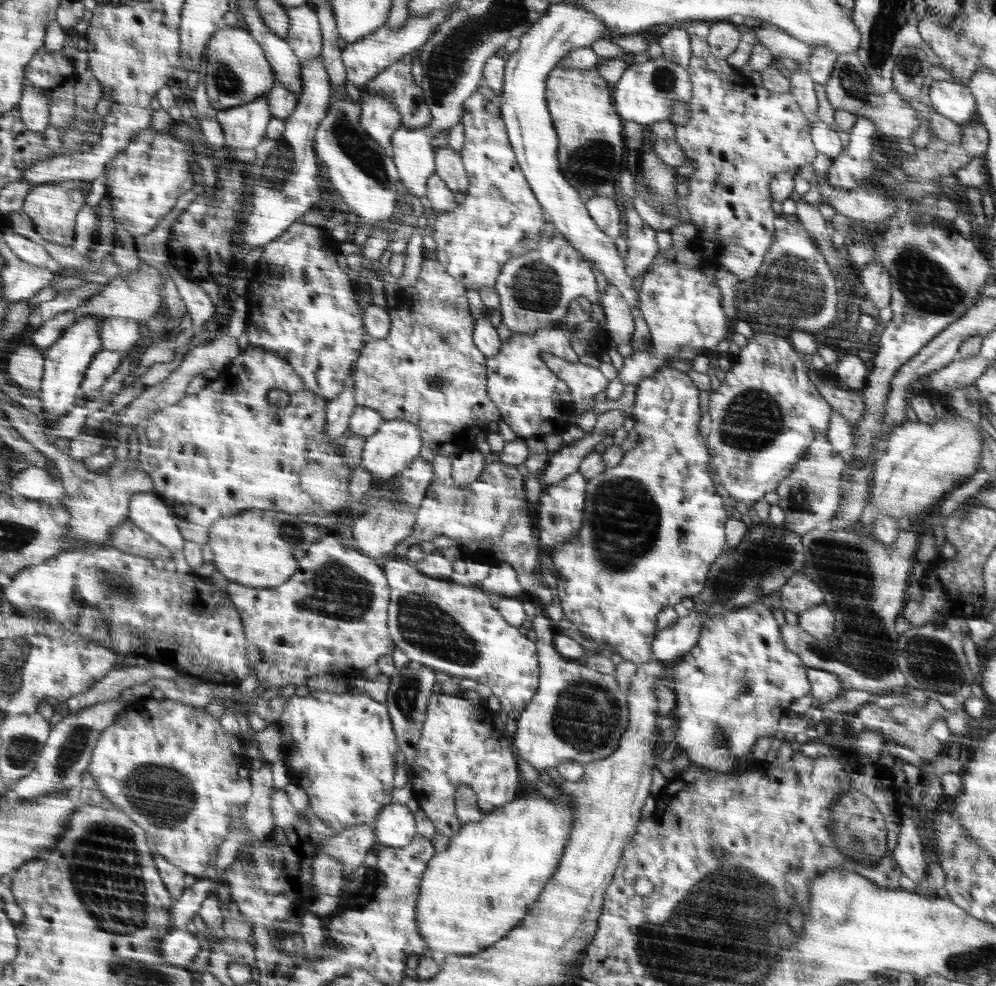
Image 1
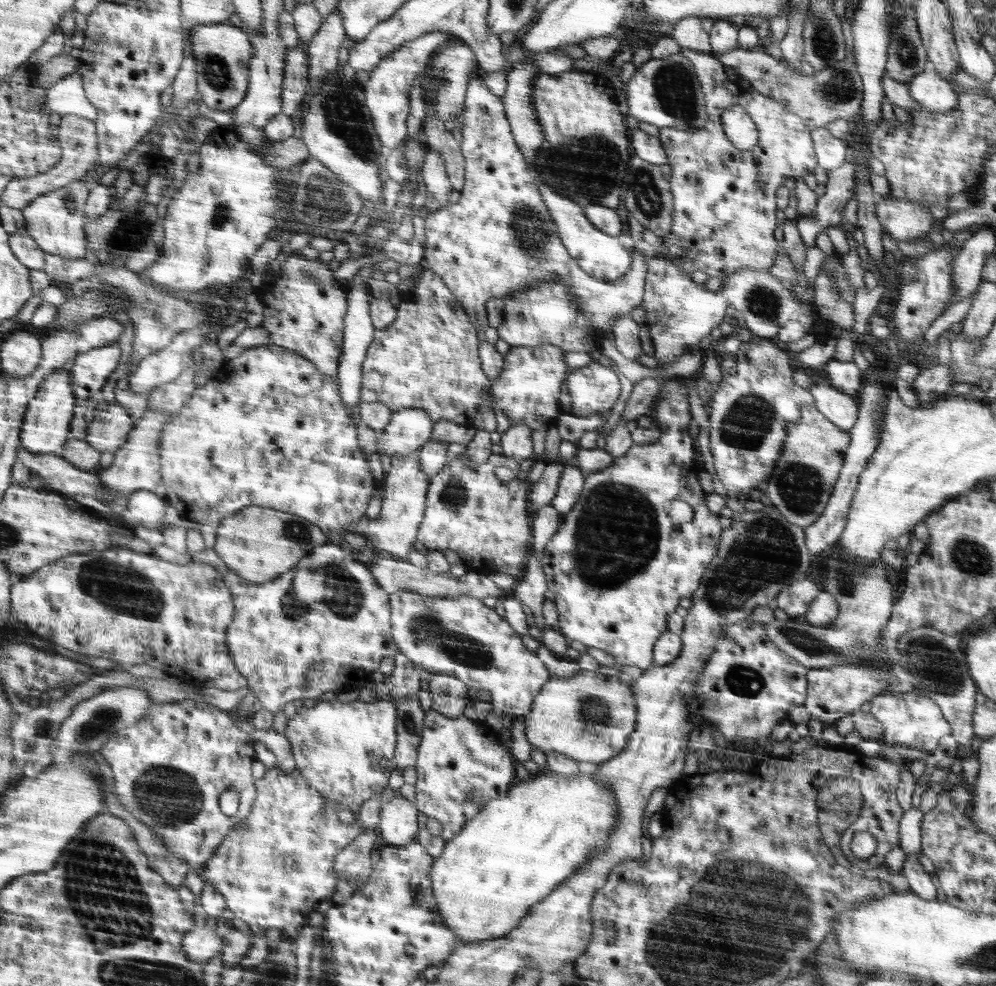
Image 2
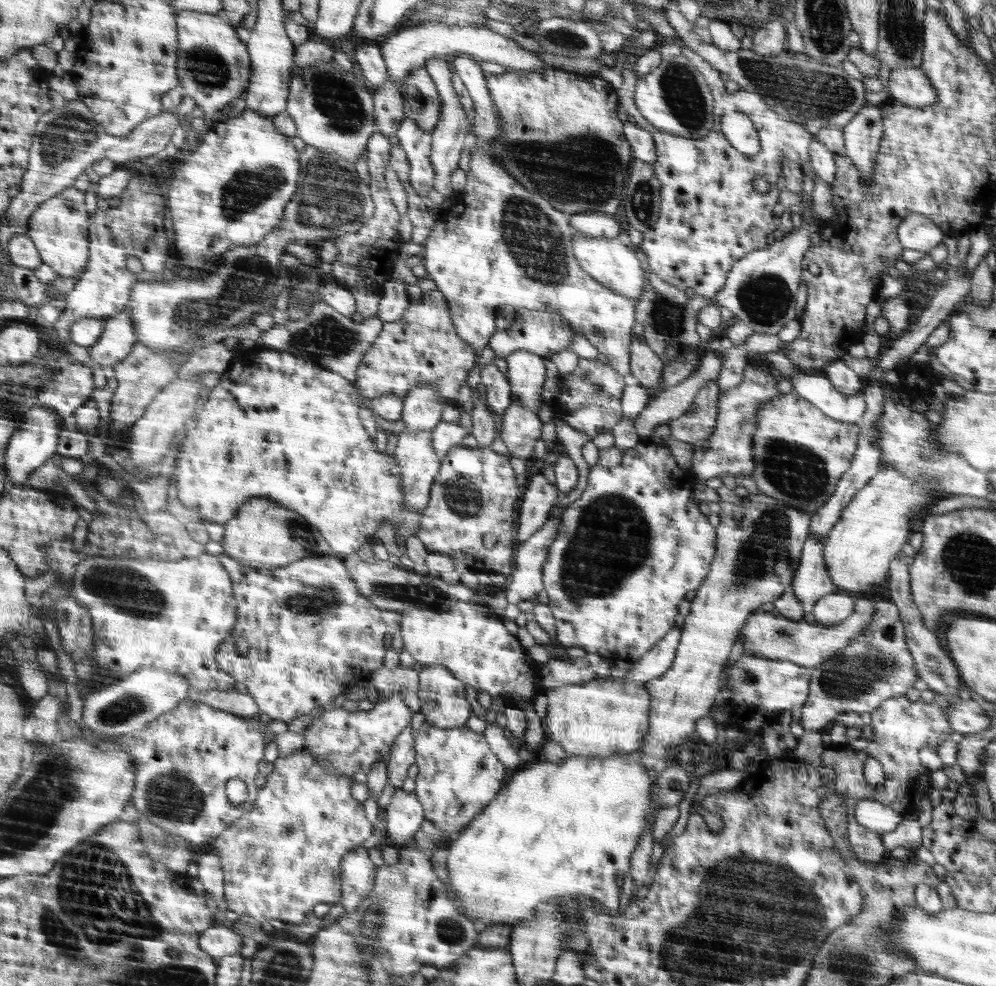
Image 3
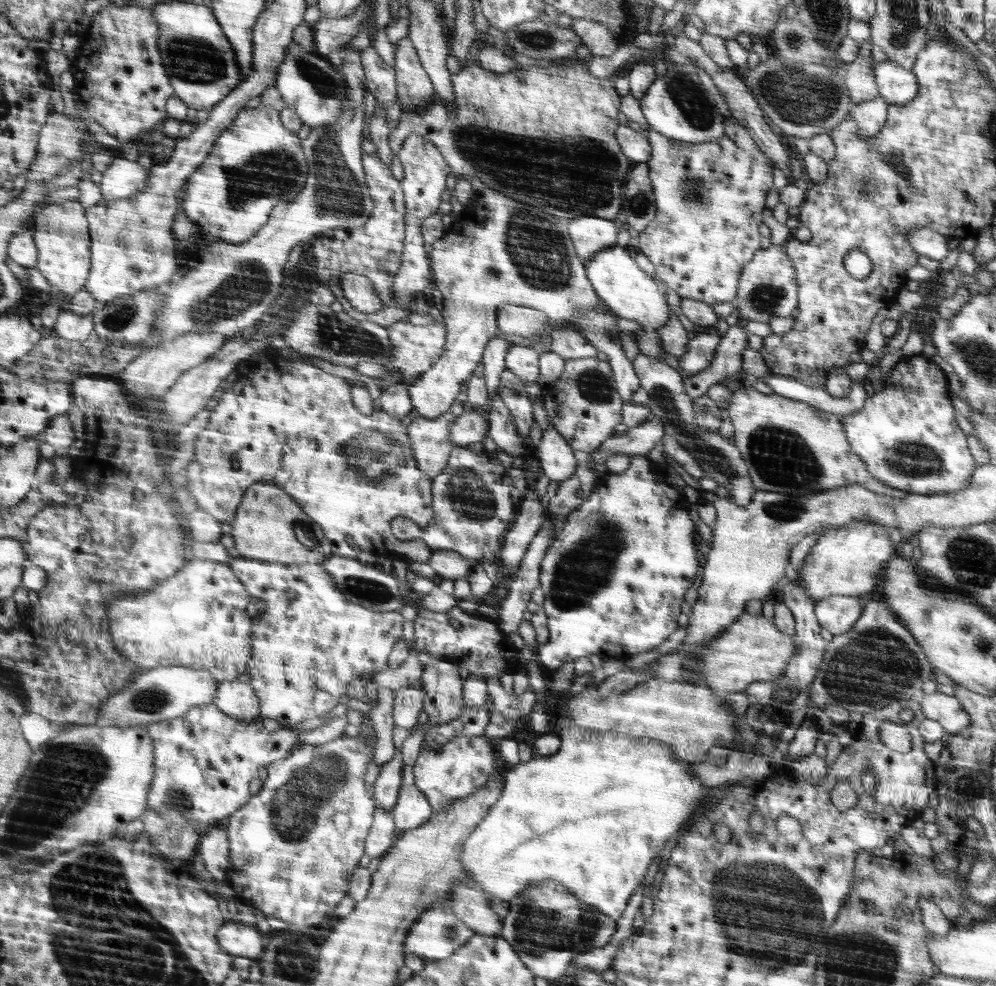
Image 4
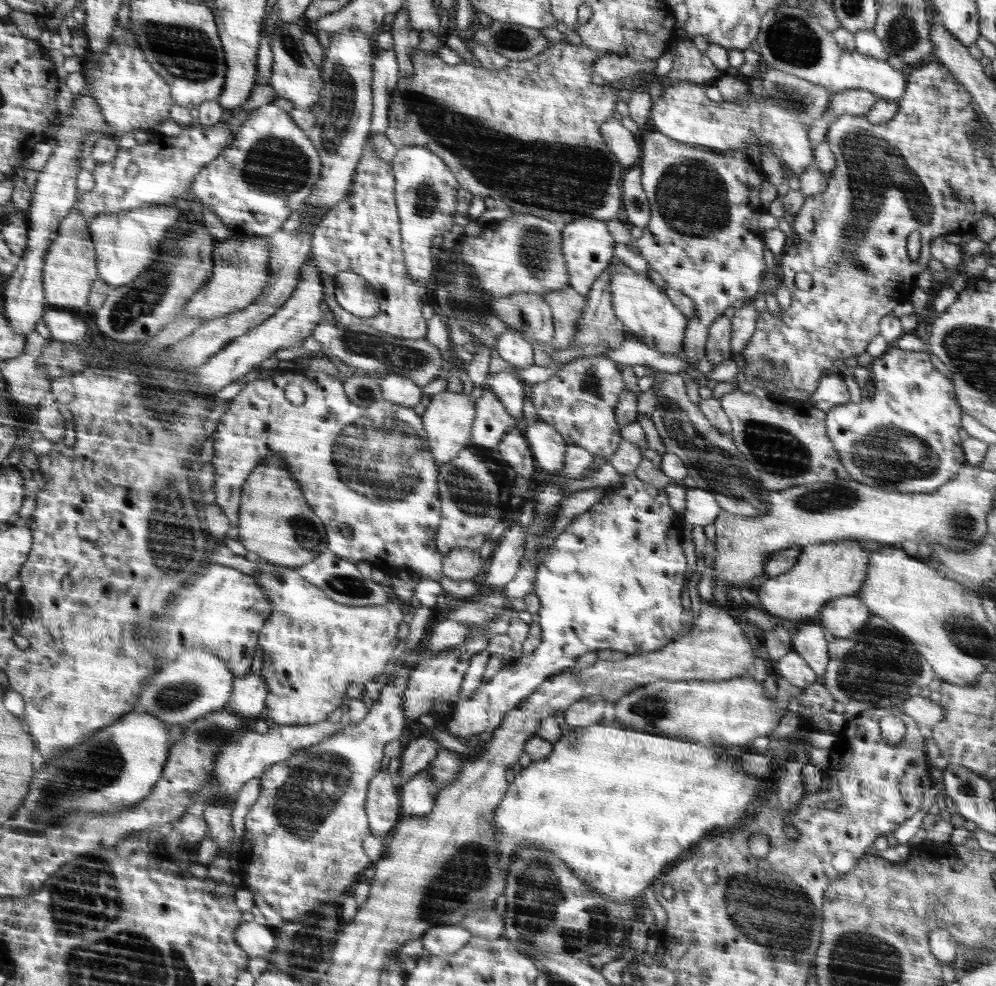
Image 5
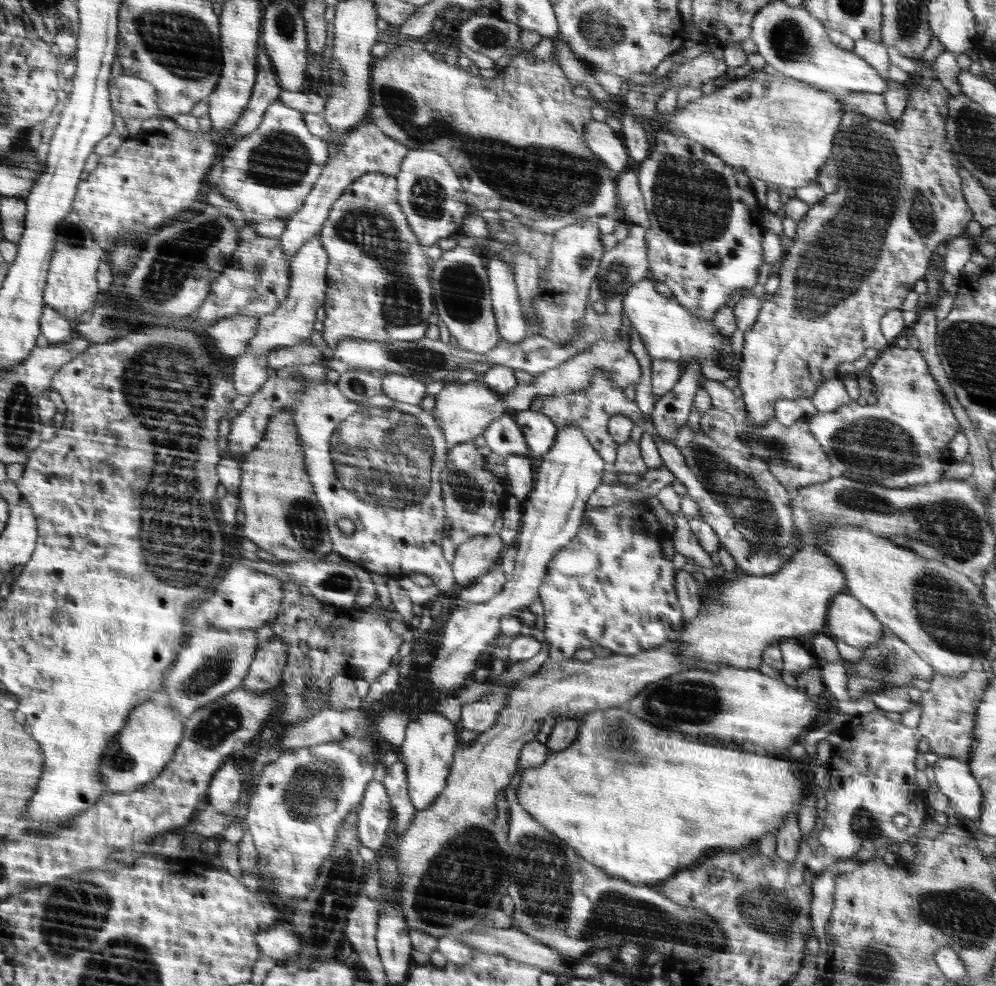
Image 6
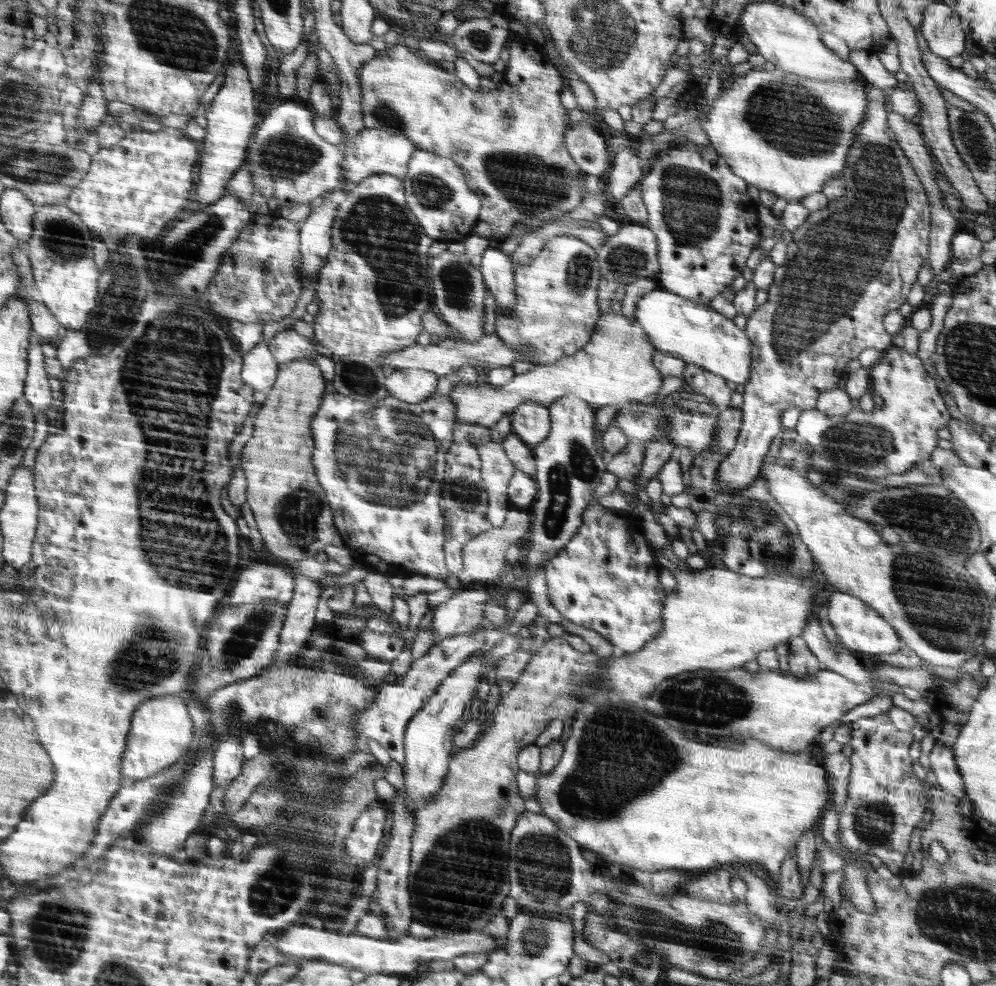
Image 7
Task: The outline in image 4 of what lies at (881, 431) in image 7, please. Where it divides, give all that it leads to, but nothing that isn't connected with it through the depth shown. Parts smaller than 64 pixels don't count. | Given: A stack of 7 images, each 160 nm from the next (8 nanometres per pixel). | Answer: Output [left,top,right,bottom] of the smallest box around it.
[840,354,977,495]

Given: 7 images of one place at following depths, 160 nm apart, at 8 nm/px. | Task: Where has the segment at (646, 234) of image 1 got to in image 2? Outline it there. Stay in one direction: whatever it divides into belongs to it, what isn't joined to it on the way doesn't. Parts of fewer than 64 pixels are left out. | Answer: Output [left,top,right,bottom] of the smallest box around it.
[423,73,648,339]

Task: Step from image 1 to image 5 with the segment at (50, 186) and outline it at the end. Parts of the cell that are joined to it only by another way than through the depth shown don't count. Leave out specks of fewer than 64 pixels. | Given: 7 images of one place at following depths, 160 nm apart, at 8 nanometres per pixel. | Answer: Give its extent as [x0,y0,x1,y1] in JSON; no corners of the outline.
[45,207,100,307]

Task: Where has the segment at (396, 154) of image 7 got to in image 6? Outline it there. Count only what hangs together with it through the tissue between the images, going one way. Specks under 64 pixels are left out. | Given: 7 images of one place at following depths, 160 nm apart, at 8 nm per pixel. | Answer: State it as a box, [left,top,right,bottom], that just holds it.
[278,122,409,262]

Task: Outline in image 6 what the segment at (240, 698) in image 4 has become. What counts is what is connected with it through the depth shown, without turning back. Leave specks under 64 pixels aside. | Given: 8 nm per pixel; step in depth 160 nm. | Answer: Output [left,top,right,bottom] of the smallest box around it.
[242,637,288,694]

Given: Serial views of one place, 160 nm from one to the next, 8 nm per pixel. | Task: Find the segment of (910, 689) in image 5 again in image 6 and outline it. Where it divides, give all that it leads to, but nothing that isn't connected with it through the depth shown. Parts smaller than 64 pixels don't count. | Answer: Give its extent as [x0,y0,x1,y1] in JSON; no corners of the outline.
[844,628,934,700]

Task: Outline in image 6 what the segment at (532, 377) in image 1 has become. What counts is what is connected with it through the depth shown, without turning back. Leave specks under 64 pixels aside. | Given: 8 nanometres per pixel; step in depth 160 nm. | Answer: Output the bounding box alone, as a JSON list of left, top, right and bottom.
[485,255,528,344]

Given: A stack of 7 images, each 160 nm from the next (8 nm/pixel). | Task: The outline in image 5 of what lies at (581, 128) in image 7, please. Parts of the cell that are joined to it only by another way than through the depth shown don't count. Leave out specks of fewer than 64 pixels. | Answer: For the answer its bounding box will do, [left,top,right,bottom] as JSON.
[599,117,640,169]

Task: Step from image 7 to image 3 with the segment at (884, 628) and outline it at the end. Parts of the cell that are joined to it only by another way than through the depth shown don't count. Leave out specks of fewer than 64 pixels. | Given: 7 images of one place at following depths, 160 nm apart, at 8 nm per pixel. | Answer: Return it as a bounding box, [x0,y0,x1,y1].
[812,592,856,626]

